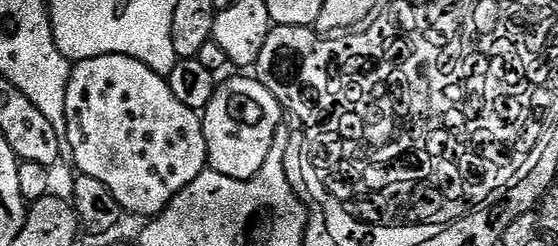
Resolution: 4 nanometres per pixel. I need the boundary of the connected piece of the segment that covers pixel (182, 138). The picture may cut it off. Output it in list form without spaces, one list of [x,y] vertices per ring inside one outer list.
[[[125,55],[90,57],[73,66],[66,89],[66,129],[62,135],[72,150],[70,159],[76,162],[75,170],[108,186],[125,212],[148,215],[144,217],[159,215],[183,187],[208,167],[201,116],[174,97],[167,78],[161,72]]]

